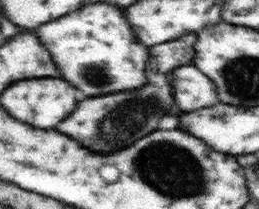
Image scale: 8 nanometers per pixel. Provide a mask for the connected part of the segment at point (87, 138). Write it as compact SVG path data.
M187 33L187 37L179 41L171 41L167 45L155 45L151 49L153 57L147 66L146 74L148 84L141 89L120 91L115 95L105 97L91 97L79 103L79 109L63 121L59 127L61 133L65 133L75 139L81 145L87 145L87 149L93 149L95 153L117 153L131 145L136 144L146 135L159 129L159 121L167 115L167 111L180 109L174 98L174 81L169 79L171 71L194 63L197 56L197 48L193 47L198 36L195 33Z

